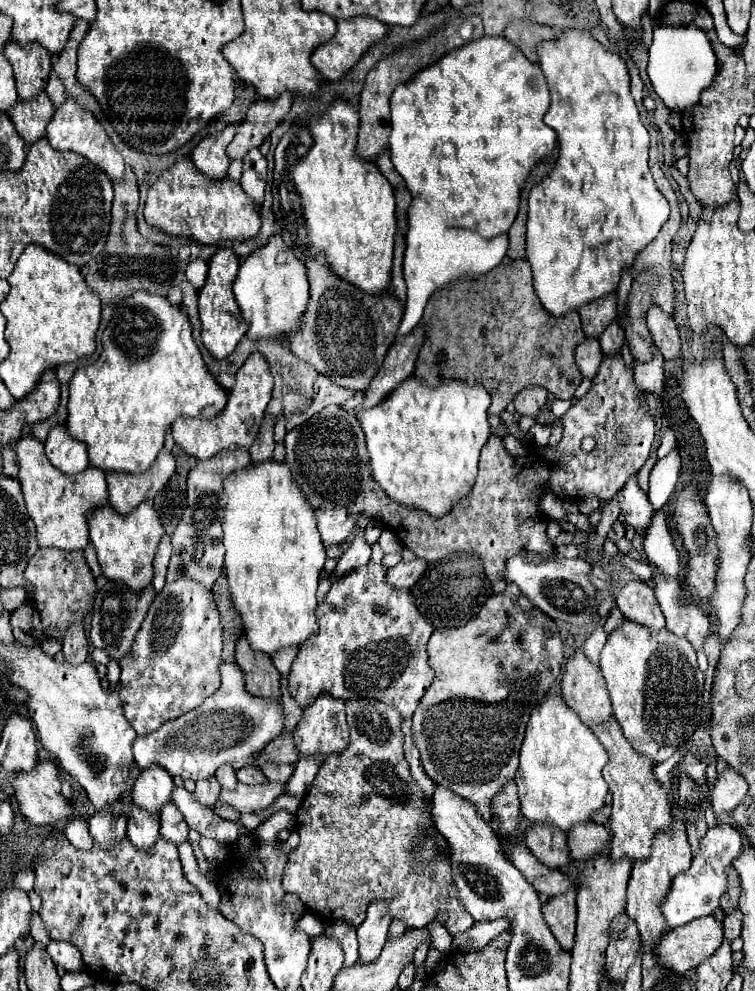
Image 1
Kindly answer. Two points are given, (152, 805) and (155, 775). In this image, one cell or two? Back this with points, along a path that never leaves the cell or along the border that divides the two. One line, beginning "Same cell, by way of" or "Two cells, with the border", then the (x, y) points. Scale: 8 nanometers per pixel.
Same cell, by way of (157, 804), (161, 780)

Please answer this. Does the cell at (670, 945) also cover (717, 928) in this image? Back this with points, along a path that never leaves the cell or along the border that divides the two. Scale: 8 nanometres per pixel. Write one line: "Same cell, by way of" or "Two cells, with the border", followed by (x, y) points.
Same cell, by way of (695, 939)

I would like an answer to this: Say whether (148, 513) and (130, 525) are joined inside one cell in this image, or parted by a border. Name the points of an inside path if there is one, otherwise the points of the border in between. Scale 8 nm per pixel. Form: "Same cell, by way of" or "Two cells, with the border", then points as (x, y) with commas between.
Same cell, by way of (145, 514)

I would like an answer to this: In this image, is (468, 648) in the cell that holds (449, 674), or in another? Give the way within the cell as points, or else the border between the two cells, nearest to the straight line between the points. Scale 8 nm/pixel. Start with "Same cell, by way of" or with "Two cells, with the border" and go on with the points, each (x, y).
Same cell, by way of (457, 661)

